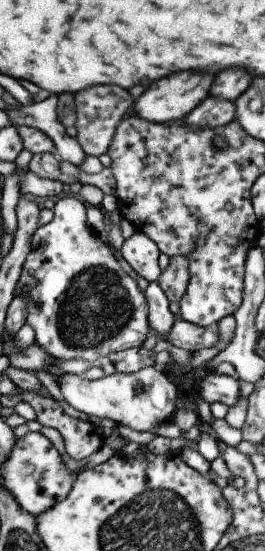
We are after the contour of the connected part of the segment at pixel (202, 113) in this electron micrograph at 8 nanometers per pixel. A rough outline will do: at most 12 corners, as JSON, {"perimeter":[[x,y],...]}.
{"perimeter":[[209,95],[183,119],[188,128],[235,121],[234,102]]}

